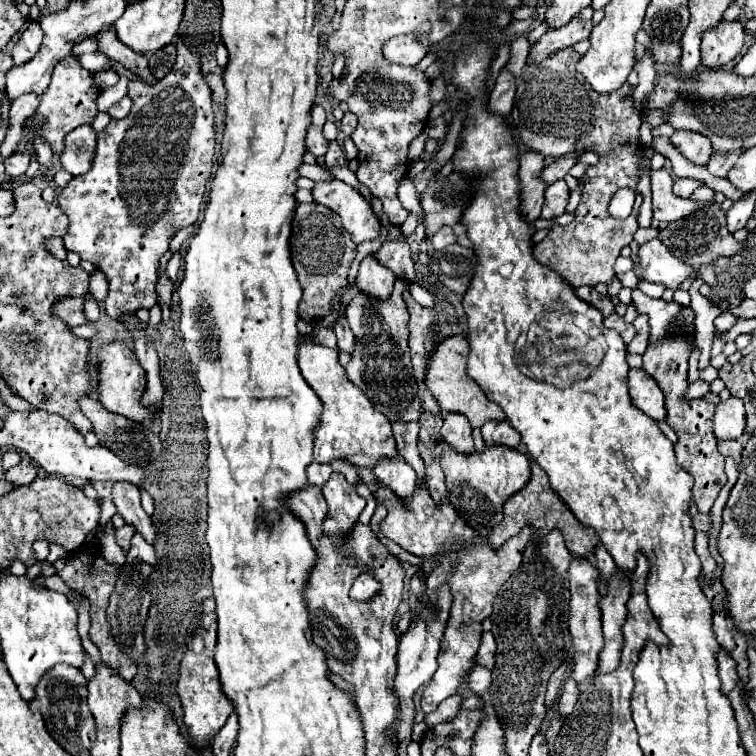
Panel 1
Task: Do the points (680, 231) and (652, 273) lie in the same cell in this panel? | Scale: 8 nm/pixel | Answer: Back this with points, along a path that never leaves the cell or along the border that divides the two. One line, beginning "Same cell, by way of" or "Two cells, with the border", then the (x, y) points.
Two cells, with the border (658, 238), (677, 258), (680, 258), (684, 263), (696, 269)

